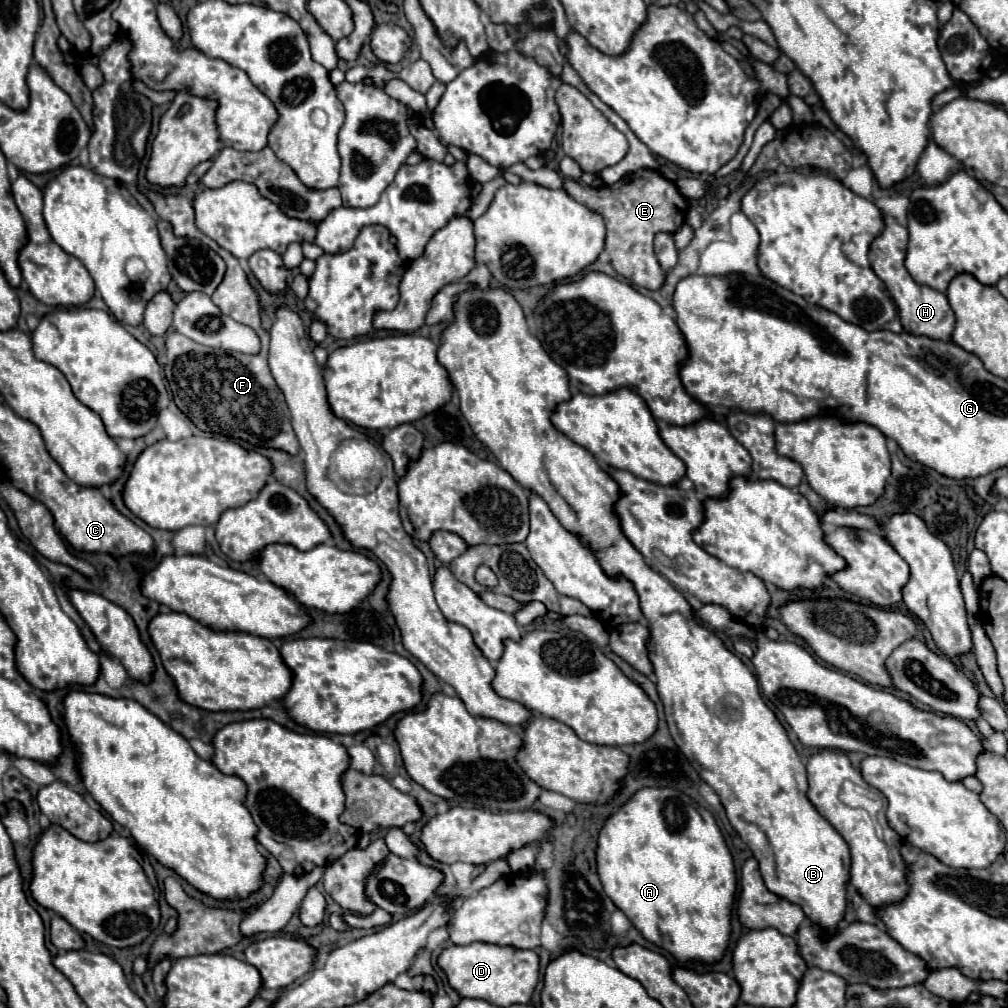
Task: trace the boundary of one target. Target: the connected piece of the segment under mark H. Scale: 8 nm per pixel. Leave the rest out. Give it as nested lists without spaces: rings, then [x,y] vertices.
[[[885,218],[883,232],[871,244],[871,266],[875,274],[885,282],[887,292],[895,300],[903,330],[915,336],[927,336],[933,340],[949,342],[951,332],[955,328],[955,314],[947,302],[947,296],[929,286],[919,286],[909,276],[905,268],[905,252],[907,252],[907,228],[903,228],[895,218]]]

